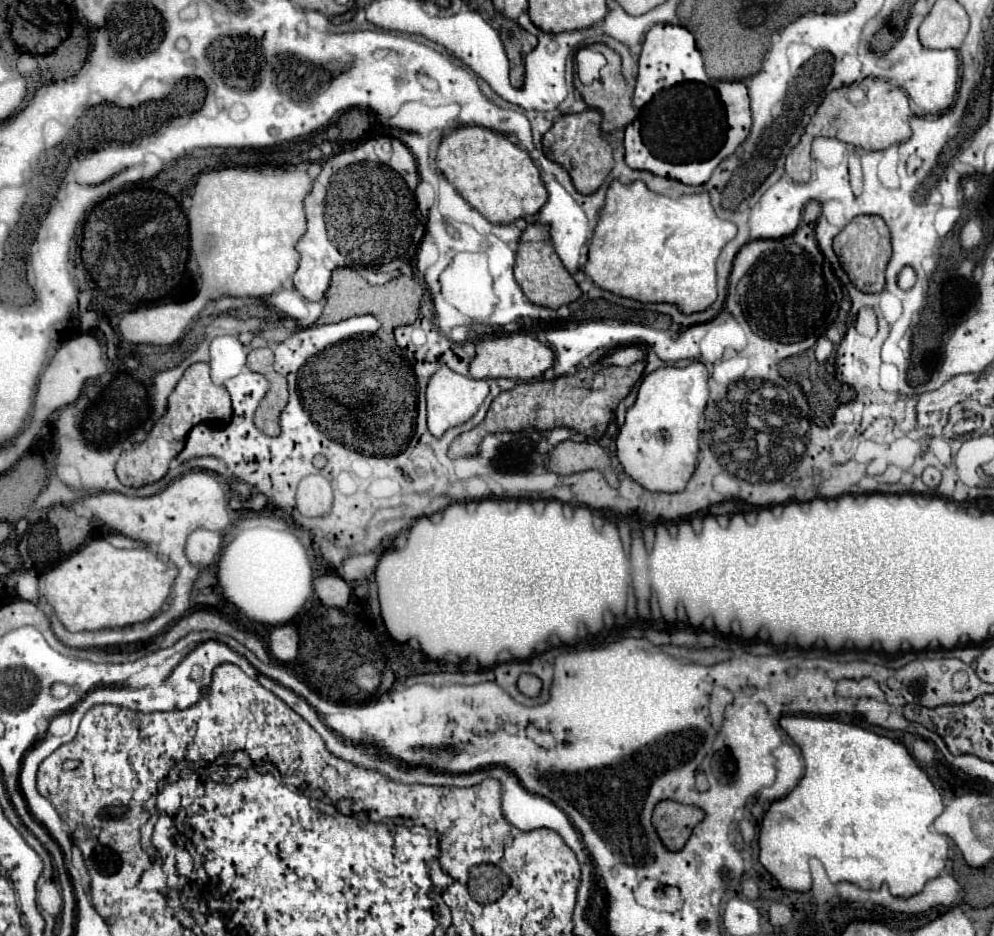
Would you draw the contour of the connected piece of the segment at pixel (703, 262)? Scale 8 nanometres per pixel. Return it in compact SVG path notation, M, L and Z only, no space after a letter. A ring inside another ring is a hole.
M614 180L608 188L606 204L600 212L598 226L592 236L584 274L592 278L600 288L624 298L638 302L672 302L680 306L684 314L702 312L716 302L716 258L722 252L724 244L734 236L736 226L728 220L720 220L714 214L710 196L706 192L668 198L650 192L644 182L622 184L620 180Z

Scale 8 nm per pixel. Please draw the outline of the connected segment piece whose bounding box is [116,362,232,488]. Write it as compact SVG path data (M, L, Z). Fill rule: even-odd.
M192 364L184 376L180 378L180 382L176 384L174 392L168 398L168 412L154 424L154 428L150 430L148 438L140 444L136 444L132 450L126 450L118 464L116 464L116 474L118 480L124 486L146 486L152 482L158 482L166 472L168 472L168 464L172 458L176 458L182 448L184 448L184 440L188 436L188 432L198 426L198 422L230 422L232 420L232 402L230 402L230 394L224 386L216 386L210 380L210 366L208 364Z

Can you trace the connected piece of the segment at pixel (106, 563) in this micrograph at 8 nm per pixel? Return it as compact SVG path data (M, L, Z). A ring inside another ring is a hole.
M90 540L44 576L40 594L70 632L122 628L154 618L166 602L176 576L174 566L146 548L120 550L106 540Z

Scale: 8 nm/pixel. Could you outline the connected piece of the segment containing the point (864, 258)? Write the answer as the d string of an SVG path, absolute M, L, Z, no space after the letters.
M856 216L836 238L834 238L834 252L842 268L846 270L848 278L854 286L862 292L882 292L884 290L884 272L890 260L890 232L886 222L880 216Z

